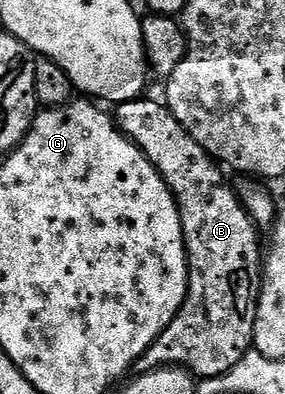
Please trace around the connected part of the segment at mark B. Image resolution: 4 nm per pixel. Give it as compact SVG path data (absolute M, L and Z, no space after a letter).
M128 100L115 109L114 119L121 132L146 154L146 158L158 170L166 186L172 191L182 218L184 245L188 251L188 296L178 310L174 322L162 330L160 337L138 358L137 373L157 372L159 368L182 368L193 377L214 377L225 375L241 362L243 356L253 347L252 335L256 321L256 302L260 299L262 279L261 233L250 214L244 208L237 189L224 181L221 165L208 155L194 138L174 118L172 111L156 100Z

